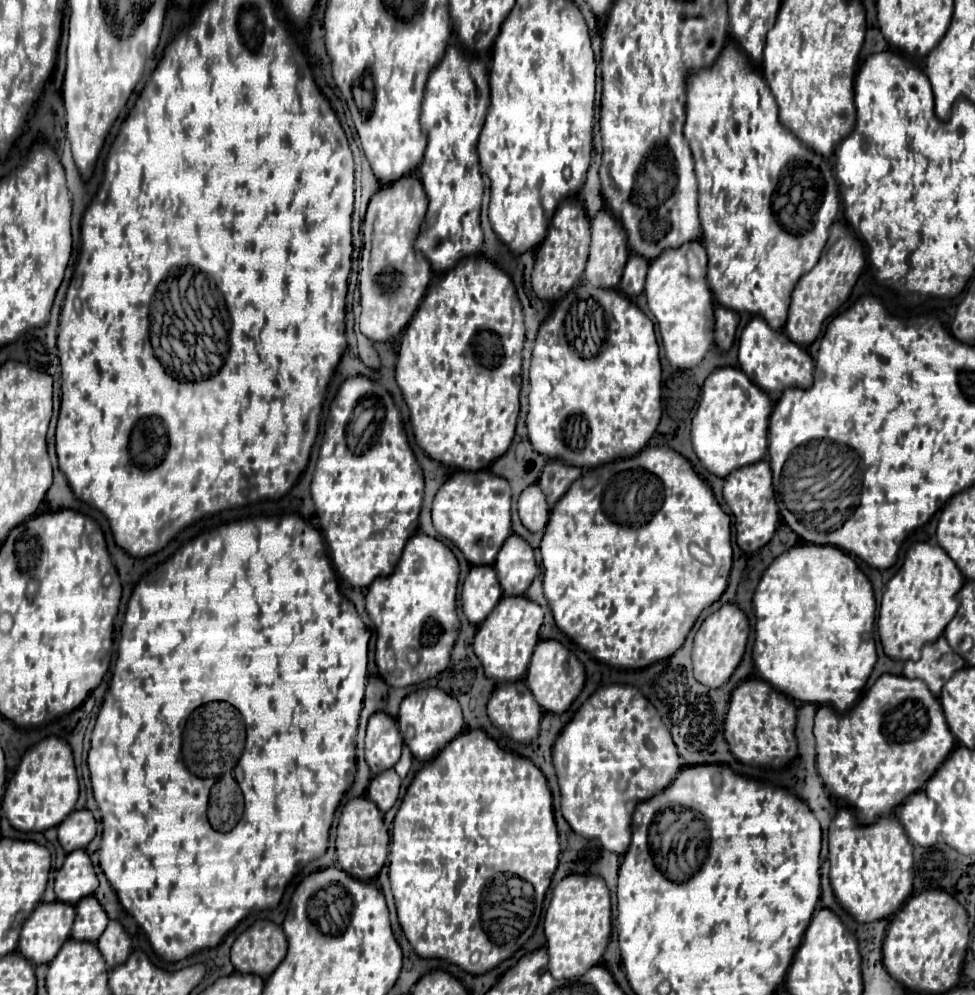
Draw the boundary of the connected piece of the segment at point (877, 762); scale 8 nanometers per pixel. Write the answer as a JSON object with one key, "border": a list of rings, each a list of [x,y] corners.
{"border":[[[882,674],[874,686],[858,700],[848,712],[836,712],[834,708],[818,708],[814,722],[816,736],[816,766],[832,796],[854,806],[862,822],[872,822],[874,818],[888,814],[906,796],[924,788],[924,782],[934,774],[934,770],[944,762],[944,758],[954,750],[954,736],[944,720],[944,710],[924,680],[908,680],[906,676]]]}

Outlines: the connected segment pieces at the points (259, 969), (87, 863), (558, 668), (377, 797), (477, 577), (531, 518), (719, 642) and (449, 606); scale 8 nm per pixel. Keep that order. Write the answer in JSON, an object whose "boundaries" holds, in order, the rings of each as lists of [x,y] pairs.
{"boundaries":[[[[256,920],[234,940],[230,958],[236,972],[260,974],[262,978],[268,978],[280,960],[284,960],[284,952],[284,930],[270,920]]],[[[86,850],[70,852],[56,874],[56,898],[60,902],[78,904],[80,898],[94,894],[98,888],[98,878],[94,872],[94,864]]],[[[540,640],[536,646],[536,652],[532,654],[528,672],[526,672],[526,684],[536,696],[538,704],[546,712],[556,712],[562,714],[568,710],[572,700],[580,694],[584,686],[584,666],[582,662],[558,640]]],[[[390,768],[388,772],[380,772],[380,776],[372,776],[370,786],[368,786],[368,798],[382,810],[390,810],[394,806],[394,802],[398,800],[398,792],[400,792],[400,776],[396,774],[394,768]]],[[[472,566],[462,586],[462,608],[472,624],[480,624],[500,602],[502,588],[494,566]]],[[[532,484],[532,488],[524,488],[518,498],[518,514],[522,524],[530,532],[538,532],[548,522],[548,504],[544,500],[544,492],[540,492],[540,484]]],[[[728,602],[728,604],[722,604],[716,612],[712,612],[702,622],[702,626],[698,628],[694,636],[692,662],[694,662],[696,680],[706,684],[708,688],[720,688],[740,664],[744,650],[746,650],[748,634],[750,634],[750,622],[748,622],[746,612],[738,604]]],[[[418,530],[408,544],[404,546],[402,558],[396,566],[396,570],[390,576],[376,578],[368,590],[366,590],[366,610],[370,620],[376,626],[378,642],[376,642],[376,664],[380,670],[380,676],[390,686],[410,686],[420,684],[438,672],[442,672],[448,666],[450,652],[454,648],[460,620],[456,612],[456,590],[458,590],[458,576],[460,576],[460,564],[454,556],[454,552],[440,540],[424,534]]]]}

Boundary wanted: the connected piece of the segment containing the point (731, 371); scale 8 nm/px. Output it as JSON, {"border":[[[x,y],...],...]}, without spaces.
{"border":[[[716,368],[702,386],[698,410],[692,418],[692,446],[702,466],[726,478],[740,466],[754,464],[766,456],[766,430],[772,402],[762,388],[756,388],[740,368]]]}

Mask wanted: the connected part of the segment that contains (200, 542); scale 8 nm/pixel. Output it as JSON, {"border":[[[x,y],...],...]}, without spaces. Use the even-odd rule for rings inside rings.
{"border":[[[300,514],[288,516],[242,518],[225,523],[217,531],[206,530],[190,540],[186,548],[178,550],[162,566],[150,570],[134,586],[128,610],[122,624],[122,638],[118,642],[118,658],[112,674],[110,688],[104,696],[102,708],[92,730],[92,748],[88,754],[92,790],[102,812],[102,844],[100,844],[100,866],[116,890],[122,906],[136,922],[144,928],[156,954],[170,962],[178,962],[198,950],[216,946],[226,932],[230,932],[252,908],[274,908],[286,884],[298,872],[300,864],[308,864],[320,858],[328,848],[328,832],[334,818],[334,810],[342,800],[342,794],[354,780],[356,774],[356,730],[358,716],[362,710],[364,686],[366,686],[366,664],[368,664],[368,640],[370,630],[364,626],[354,604],[340,592],[338,576],[332,568],[326,544],[316,528],[312,528]],[[224,700],[240,710],[246,720],[244,752],[236,764],[236,780],[242,788],[244,814],[232,832],[220,834],[208,824],[207,809],[214,778],[194,776],[182,762],[180,736],[182,728],[200,704]]]}

